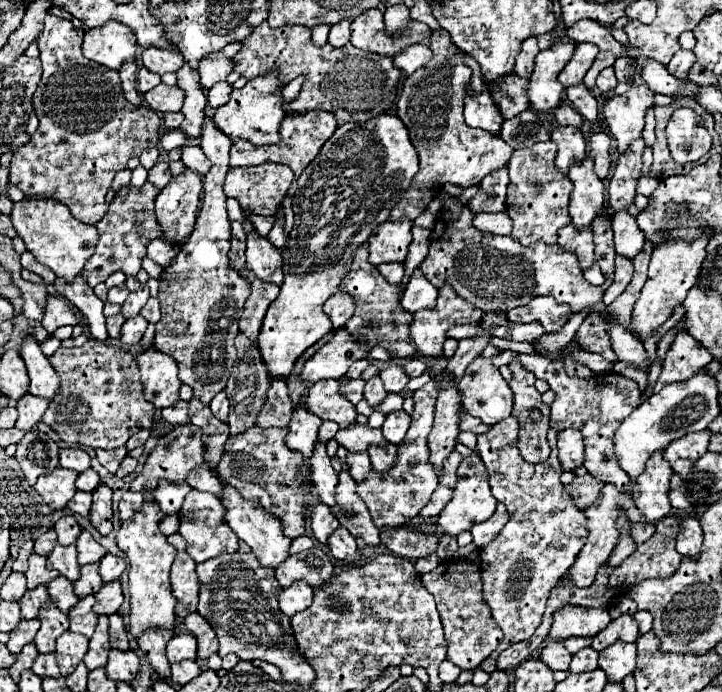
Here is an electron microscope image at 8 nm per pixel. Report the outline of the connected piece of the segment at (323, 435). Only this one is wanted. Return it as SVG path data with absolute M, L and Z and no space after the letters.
M323 422L319 428L319 440L329 442L329 438L335 438L337 430L339 430L339 426L335 422Z

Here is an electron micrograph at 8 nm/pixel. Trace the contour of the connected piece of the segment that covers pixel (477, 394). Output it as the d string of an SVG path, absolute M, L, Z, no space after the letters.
M475 358L459 382L463 408L491 426L511 416L513 392L491 360Z

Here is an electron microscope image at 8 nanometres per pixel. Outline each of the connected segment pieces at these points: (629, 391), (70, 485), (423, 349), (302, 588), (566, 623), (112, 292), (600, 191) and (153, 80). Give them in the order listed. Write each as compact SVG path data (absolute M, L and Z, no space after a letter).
M519 354L517 358L523 366L529 366L533 370L535 378L543 378L549 382L551 390L557 394L555 402L551 404L551 428L553 430L565 430L575 428L583 432L585 438L585 468L589 474L593 474L601 482L613 482L615 486L621 486L625 490L629 476L621 470L619 460L615 456L615 432L621 426L623 418L629 416L639 406L639 384L617 374L617 372L603 372L595 374L585 382L577 382L577 378L569 378L565 374L563 362L547 360L539 354Z
M55 468L37 480L35 490L41 494L43 502L49 508L61 510L75 496L75 490L77 490L75 480L77 480L77 472L65 470L65 468Z
M443 286L433 310L419 310L413 314L409 326L411 342L419 354L437 358L443 352L443 342L447 340L447 330L451 326L479 324L481 316L483 312L459 298L451 286Z
M297 582L289 588L283 588L279 594L279 608L289 618L293 618L293 614L305 610L311 602L313 602L313 590L309 590L309 586L305 586L305 582Z
M561 606L555 610L549 638L565 640L571 636L595 636L611 622L607 608L585 608L585 606Z
M115 286L115 288L109 288L105 302L109 302L109 304L123 304L127 296L129 296L129 290L125 286Z
M585 158L585 162L573 166L573 170L569 170L569 178L575 186L569 200L569 216L573 226L583 230L591 226L597 210L605 206L605 186L595 174L591 158Z
M143 66L143 68L139 70L139 90L141 90L141 92L147 92L147 90L155 88L157 84L161 84L161 76L149 72L149 70Z

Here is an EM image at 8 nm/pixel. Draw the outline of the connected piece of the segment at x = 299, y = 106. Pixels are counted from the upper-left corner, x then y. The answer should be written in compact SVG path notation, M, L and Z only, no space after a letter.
M261 22L241 42L241 50L233 56L233 64L235 72L247 80L267 70L277 70L283 86L303 74L305 84L299 96L287 104L287 110L327 110L337 116L339 126L345 122L365 122L387 112L397 98L397 84L401 78L401 70L393 64L393 58L357 50L353 44L345 44L343 48L325 44L319 48L311 42L311 30L307 26L271 28L267 22Z

